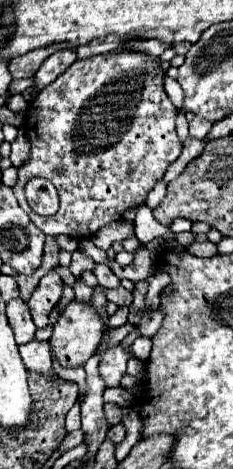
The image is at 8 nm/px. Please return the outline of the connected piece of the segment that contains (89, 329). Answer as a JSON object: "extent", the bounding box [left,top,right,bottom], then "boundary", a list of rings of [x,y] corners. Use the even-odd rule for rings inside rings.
{"extent":[50,299,106,367],"boundary":[[[74,299],[72,303],[66,305],[58,323],[54,325],[54,331],[52,331],[52,337],[50,337],[52,355],[58,357],[58,361],[66,367],[84,365],[86,359],[90,359],[96,353],[104,331],[106,331],[106,325],[104,325],[104,319],[100,317],[100,313],[96,311],[96,307],[92,303],[86,305],[86,303]]]}

